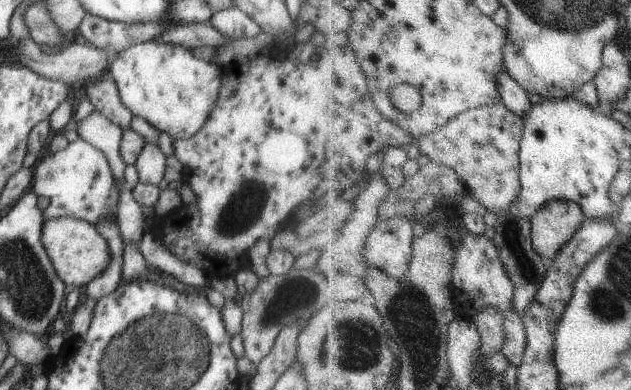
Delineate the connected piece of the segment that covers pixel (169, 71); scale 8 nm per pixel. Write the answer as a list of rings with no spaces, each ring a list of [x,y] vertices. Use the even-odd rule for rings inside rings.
[[[159,39],[142,42],[126,50],[118,51],[116,59],[109,64],[108,74],[115,80],[122,102],[133,116],[146,119],[159,132],[170,134],[172,140],[192,138],[210,116],[222,86],[223,69],[212,60],[204,60],[192,49],[176,44],[166,44]]]

